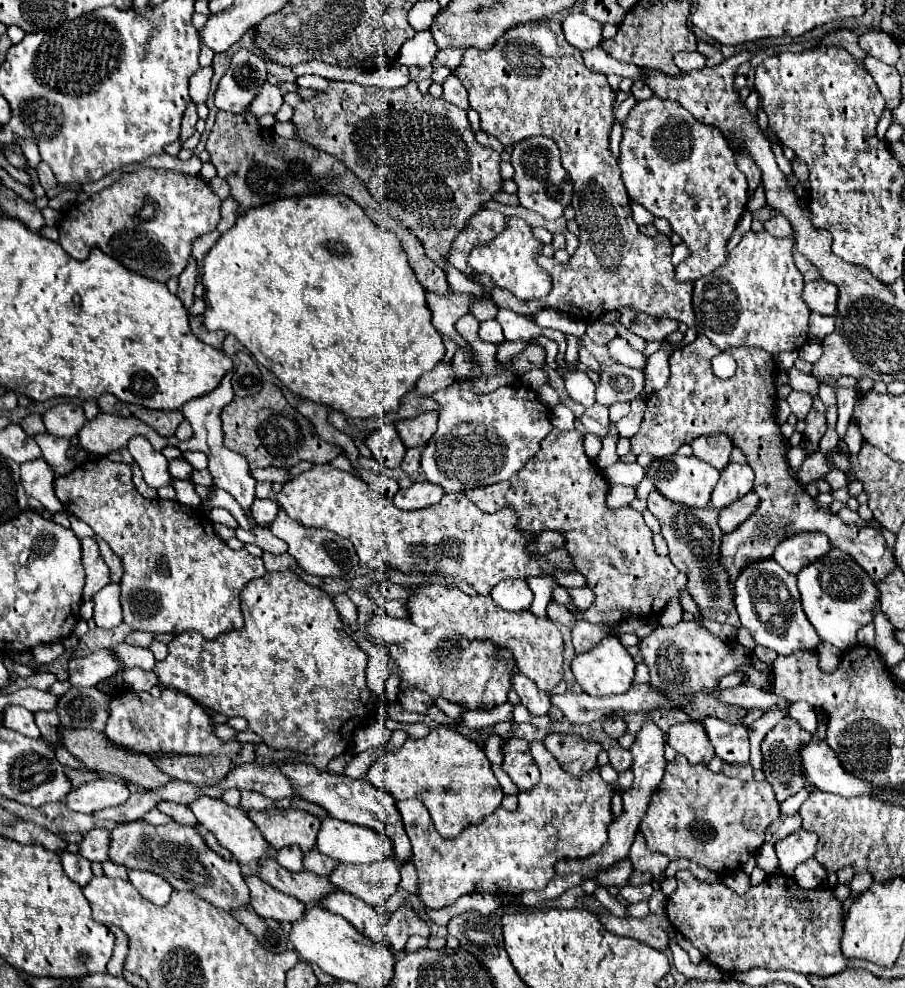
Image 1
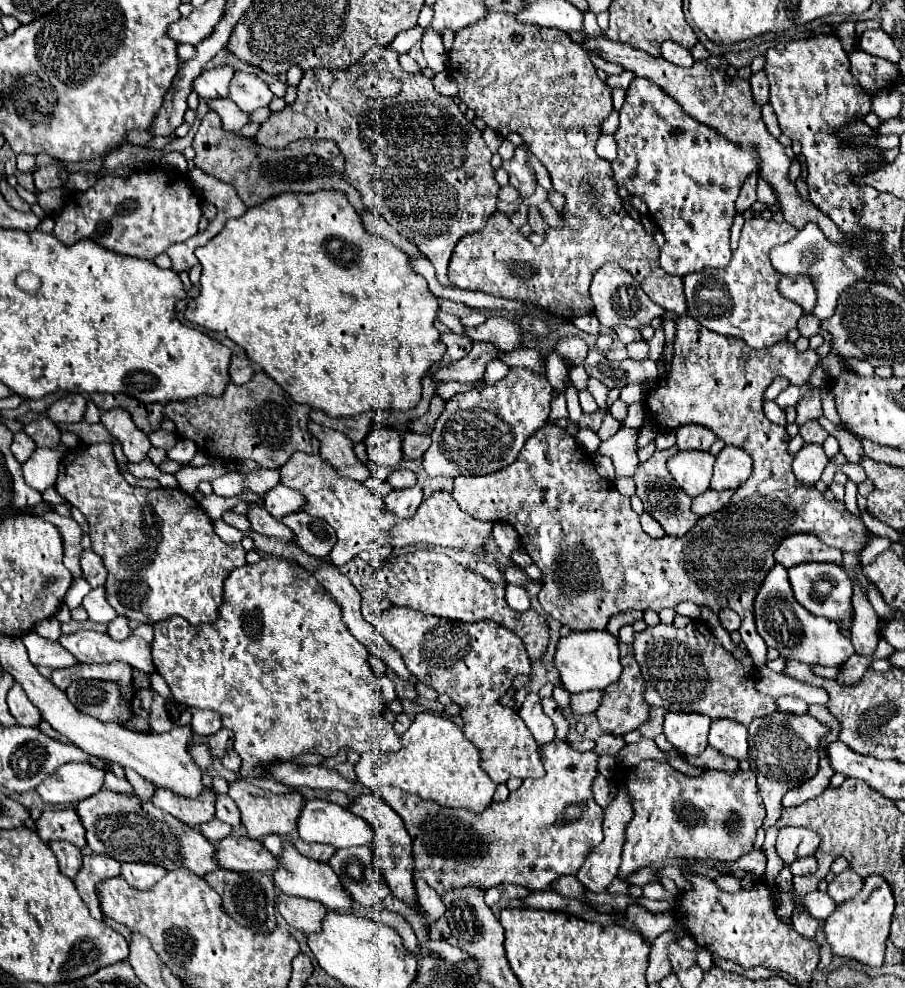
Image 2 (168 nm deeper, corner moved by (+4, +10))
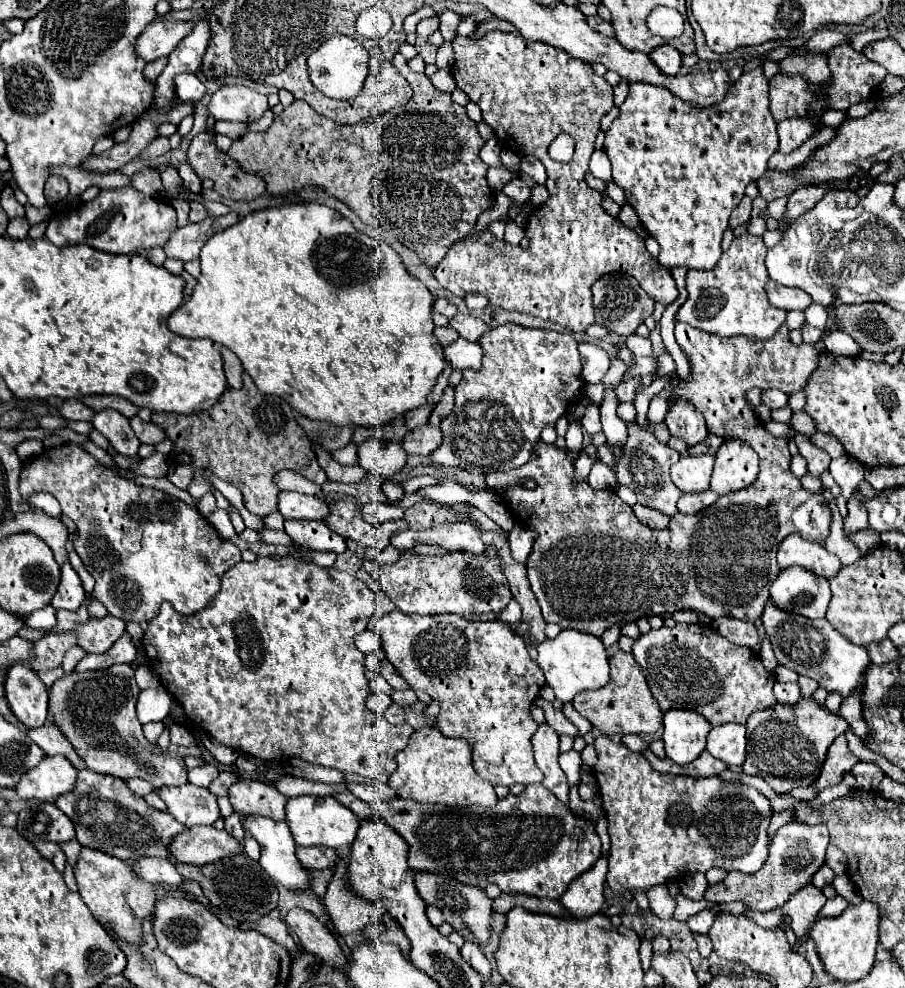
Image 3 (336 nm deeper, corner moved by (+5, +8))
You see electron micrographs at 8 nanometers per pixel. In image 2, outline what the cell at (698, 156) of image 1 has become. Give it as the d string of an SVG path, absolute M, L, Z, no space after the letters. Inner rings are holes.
M634 79L626 91L626 101L620 109L620 125L614 133L618 145L618 157L610 163L614 181L628 189L630 195L638 195L648 205L650 217L658 223L666 243L660 247L660 265L666 273L684 277L686 273L702 271L706 267L726 267L730 251L730 227L736 215L734 201L750 173L760 169L760 157L756 147L742 149L740 145L720 137L716 129L700 125L700 121L688 117L680 105L658 89L648 79Z

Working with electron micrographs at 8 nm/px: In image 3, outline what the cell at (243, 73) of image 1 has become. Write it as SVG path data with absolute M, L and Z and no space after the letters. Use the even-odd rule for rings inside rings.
M195 73L179 75L179 79L175 79L175 85L181 101L201 101L201 97L207 95L207 87Z

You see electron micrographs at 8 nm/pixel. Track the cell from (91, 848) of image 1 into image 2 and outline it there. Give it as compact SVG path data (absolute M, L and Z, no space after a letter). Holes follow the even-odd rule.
M46 809L36 821L36 833L44 843L64 839L74 843L76 847L86 845L86 831L76 817L74 809Z

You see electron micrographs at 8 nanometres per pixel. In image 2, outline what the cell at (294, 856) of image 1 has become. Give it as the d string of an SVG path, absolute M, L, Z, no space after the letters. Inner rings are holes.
M268 835L268 837L264 837L264 845L266 845L266 849L272 853L272 855L278 855L280 851L282 851L282 843L286 841L286 837L282 837L282 835Z

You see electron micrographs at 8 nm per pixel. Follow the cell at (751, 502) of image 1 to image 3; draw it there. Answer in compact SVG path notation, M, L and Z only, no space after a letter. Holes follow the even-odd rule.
M703 491L703 493L693 493L693 495L681 495L681 499L679 499L679 511L683 515L693 515L693 513L699 513L699 511L711 507L717 499L719 499L719 495L715 495L713 491Z

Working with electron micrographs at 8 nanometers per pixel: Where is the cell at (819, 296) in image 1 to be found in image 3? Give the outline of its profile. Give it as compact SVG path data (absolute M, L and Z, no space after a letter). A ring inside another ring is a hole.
M769 281L765 291L767 291L769 303L773 307L787 309L787 311L805 311L813 303L811 295L807 295L799 287L785 287L785 285L779 285L775 281Z

